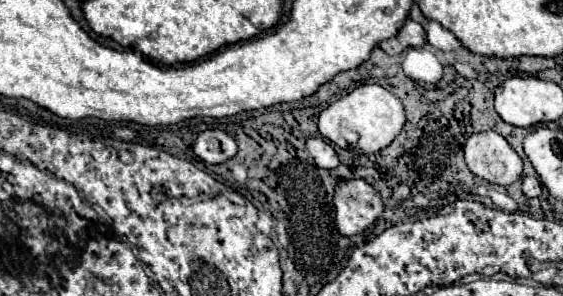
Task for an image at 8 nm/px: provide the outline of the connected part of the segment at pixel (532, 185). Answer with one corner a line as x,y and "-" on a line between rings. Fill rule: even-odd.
523,177
523,193
525,197
539,197
541,195
541,183
537,177

